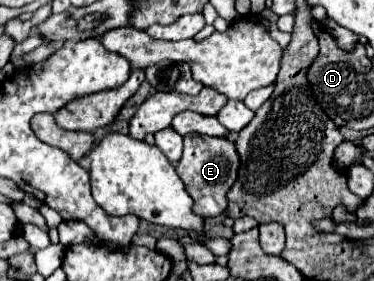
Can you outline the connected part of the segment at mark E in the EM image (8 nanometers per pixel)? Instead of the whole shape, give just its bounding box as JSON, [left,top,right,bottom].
[175,134,241,218]

